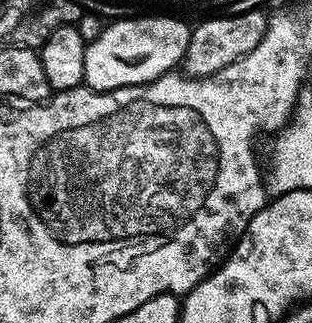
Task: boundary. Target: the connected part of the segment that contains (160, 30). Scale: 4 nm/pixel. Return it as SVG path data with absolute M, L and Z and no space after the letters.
M129 16L126 20L106 23L99 38L85 45L85 84L95 92L110 92L116 88L126 88L136 84L149 84L163 75L172 73L173 68L182 63L185 51L189 49L190 25L176 20L173 16Z

